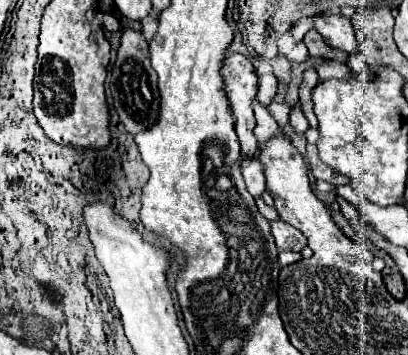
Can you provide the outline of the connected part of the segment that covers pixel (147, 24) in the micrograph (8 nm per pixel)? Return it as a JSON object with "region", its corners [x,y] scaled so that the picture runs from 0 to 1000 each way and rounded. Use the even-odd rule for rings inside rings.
{"region":[[[358,45],[346,56],[348,68],[348,93],[360,115],[373,113],[377,107],[385,82],[387,82],[387,56],[375,54],[368,45]]]}

